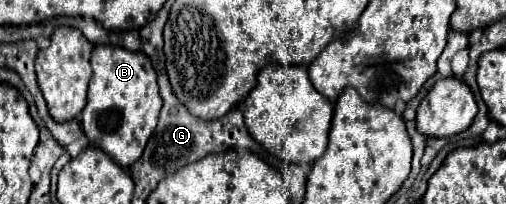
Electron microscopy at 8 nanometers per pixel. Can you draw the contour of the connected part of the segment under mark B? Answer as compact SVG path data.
M99 45L93 49L91 67L93 77L89 81L87 105L81 113L81 127L91 147L95 143L115 163L127 169L143 155L143 149L157 127L161 109L157 73L145 53L111 45Z

